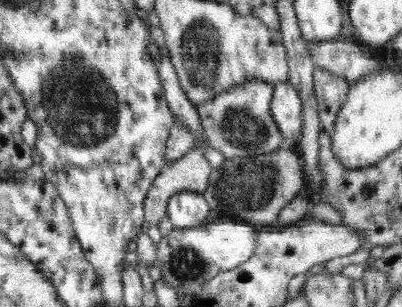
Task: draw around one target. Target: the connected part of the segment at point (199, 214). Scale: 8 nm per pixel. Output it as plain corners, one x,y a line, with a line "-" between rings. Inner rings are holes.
180,191
168,199
166,215
175,228
194,228
206,223
208,201
197,192

